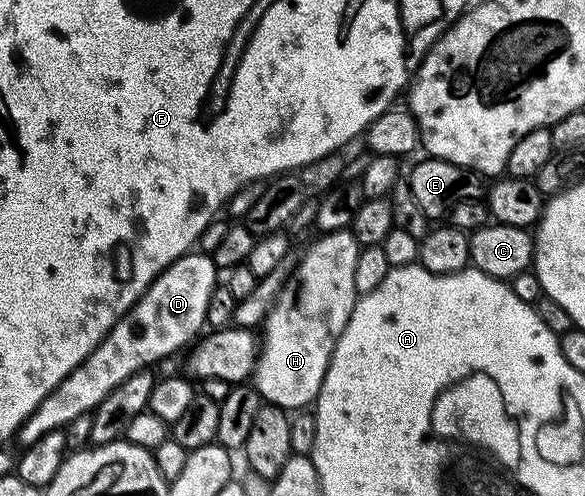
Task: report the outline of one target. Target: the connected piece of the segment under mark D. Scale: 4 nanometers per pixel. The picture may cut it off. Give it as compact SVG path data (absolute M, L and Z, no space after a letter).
M199 250L188 252L164 268L142 298L116 322L113 330L109 330L99 348L93 350L93 354L89 354L89 358L85 358L85 362L69 374L69 378L60 382L19 427L17 439L20 445L32 444L45 438L45 434L66 429L74 420L81 418L81 414L94 413L95 407L114 388L121 386L125 378L150 369L155 366L151 364L173 355L178 348L186 349L204 331L210 298L217 287L215 274L215 261L210 255L202 256Z

